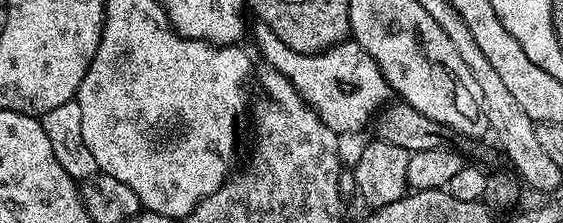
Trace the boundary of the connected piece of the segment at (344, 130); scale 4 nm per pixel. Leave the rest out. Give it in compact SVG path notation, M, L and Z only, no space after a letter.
M257 25L256 46L267 65L280 74L285 74L305 102L315 110L316 115L338 136L345 136L351 130L360 130L373 121L374 115L389 101L390 87L382 76L378 64L355 40L339 42L320 54L299 54L294 52L270 28Z

